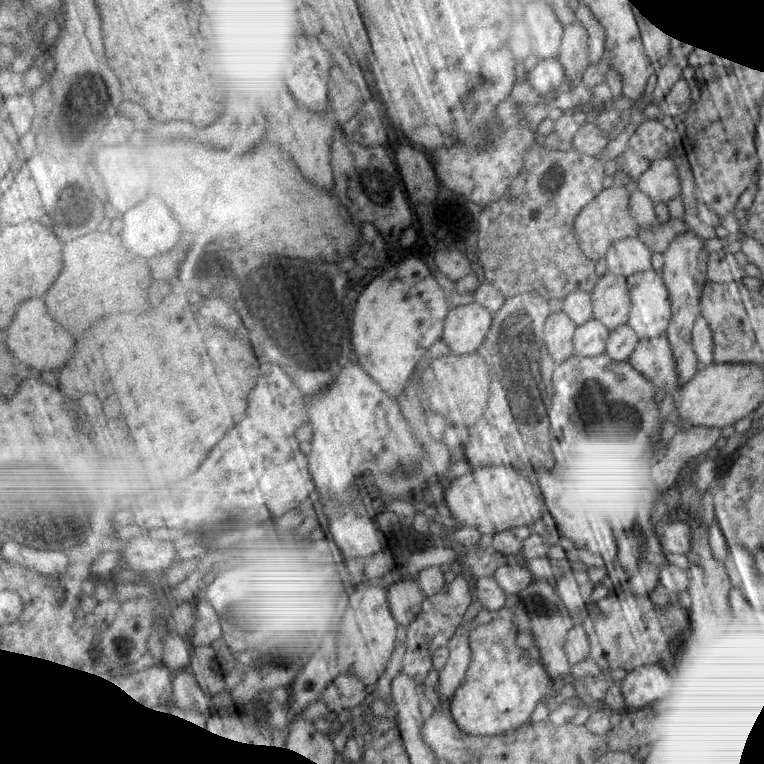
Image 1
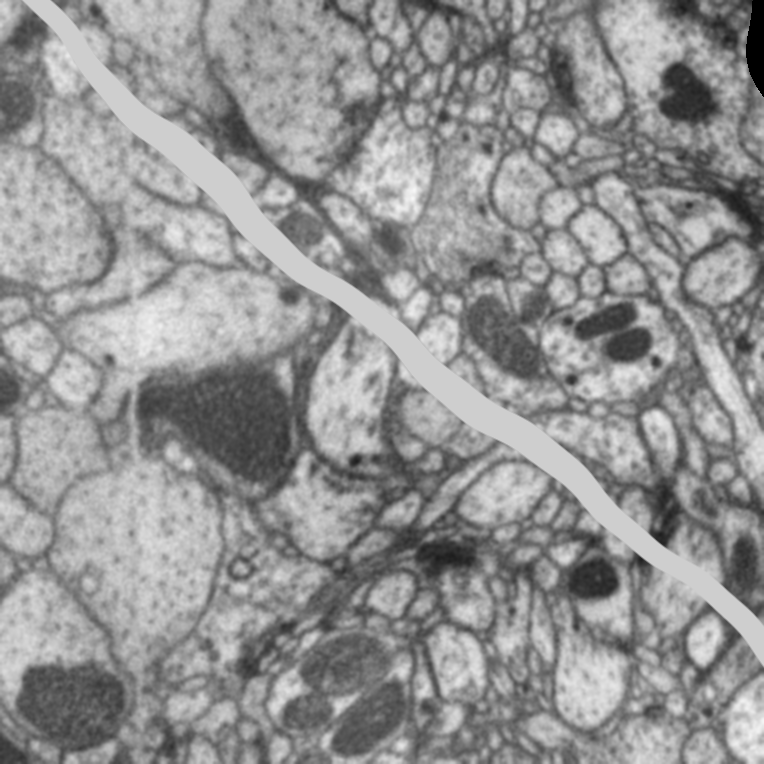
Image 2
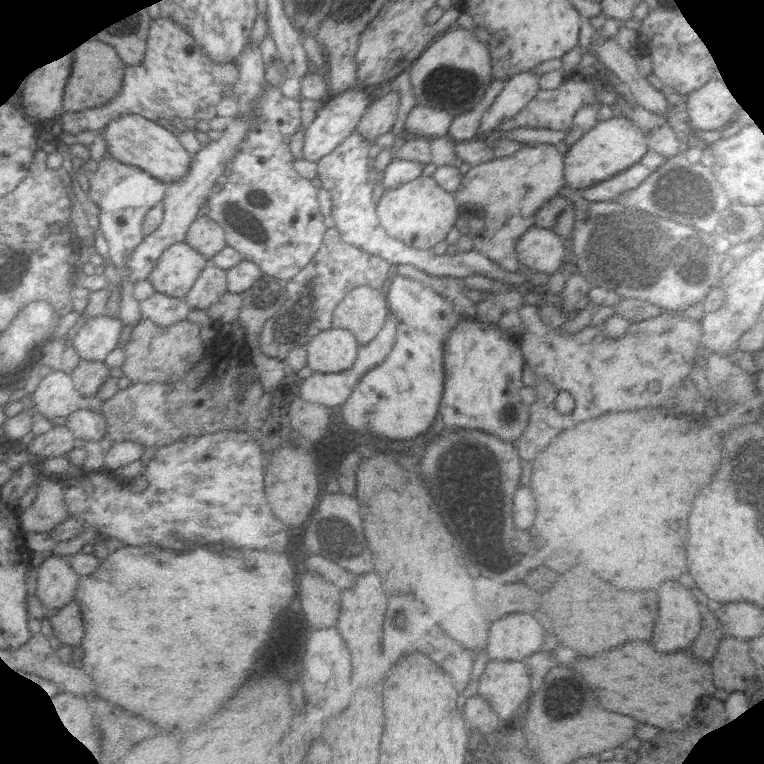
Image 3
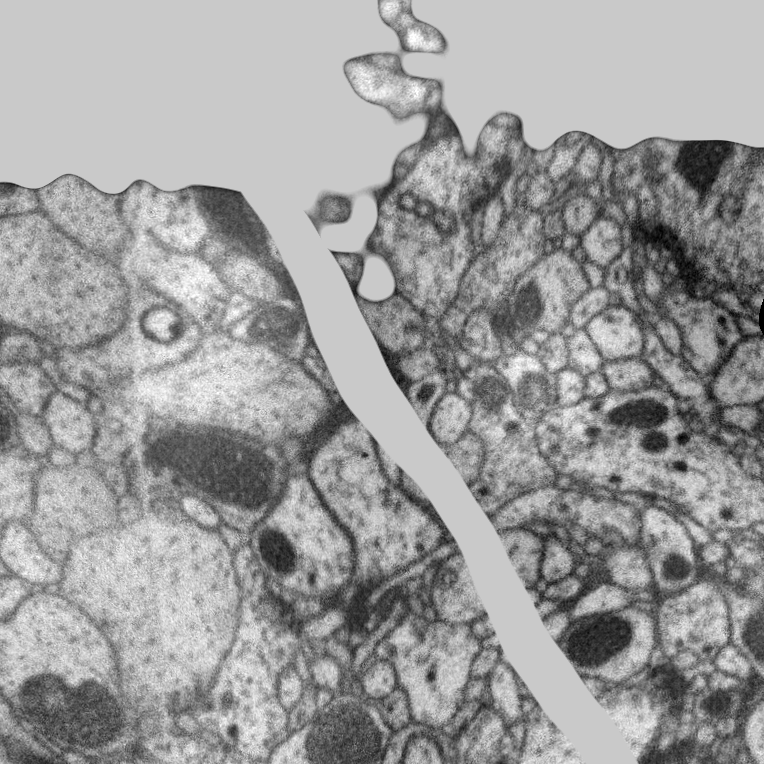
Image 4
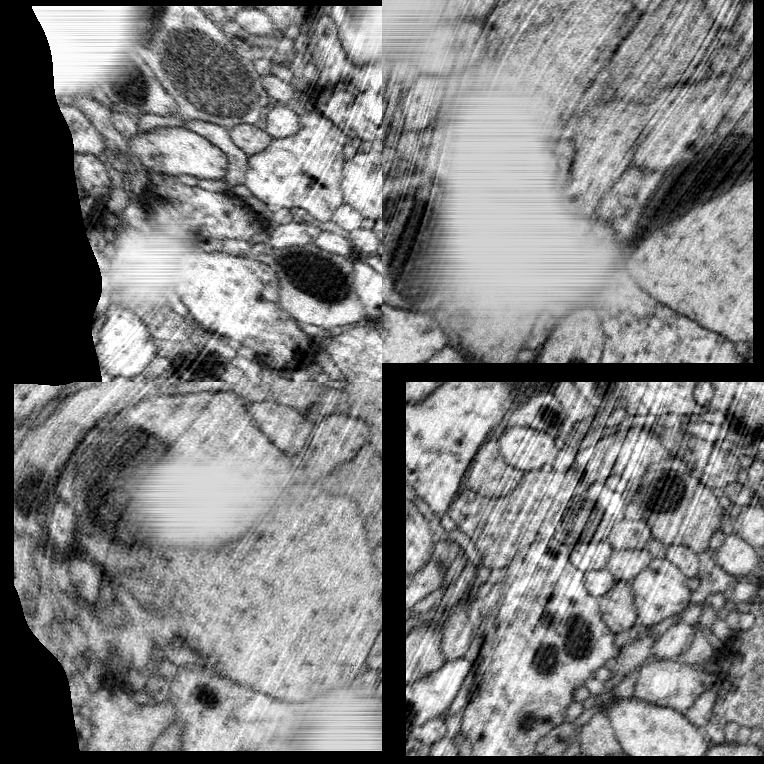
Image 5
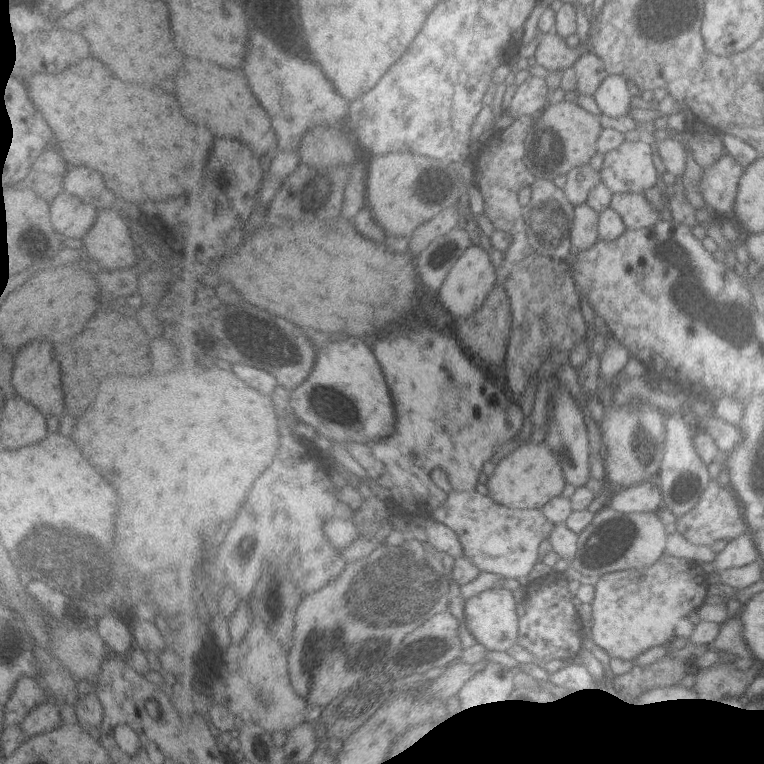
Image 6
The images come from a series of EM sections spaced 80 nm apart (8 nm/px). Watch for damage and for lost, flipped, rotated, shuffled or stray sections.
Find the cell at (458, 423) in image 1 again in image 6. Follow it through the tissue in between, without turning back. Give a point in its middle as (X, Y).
(491, 330)

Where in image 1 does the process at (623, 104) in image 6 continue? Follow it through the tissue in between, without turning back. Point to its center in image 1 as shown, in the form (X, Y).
(662, 183)

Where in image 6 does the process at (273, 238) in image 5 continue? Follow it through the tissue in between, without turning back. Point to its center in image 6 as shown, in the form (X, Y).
(565, 540)

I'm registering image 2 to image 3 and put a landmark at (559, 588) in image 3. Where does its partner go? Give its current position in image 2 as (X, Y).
(95, 438)

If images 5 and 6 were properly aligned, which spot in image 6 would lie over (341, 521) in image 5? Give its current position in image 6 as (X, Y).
(119, 394)

